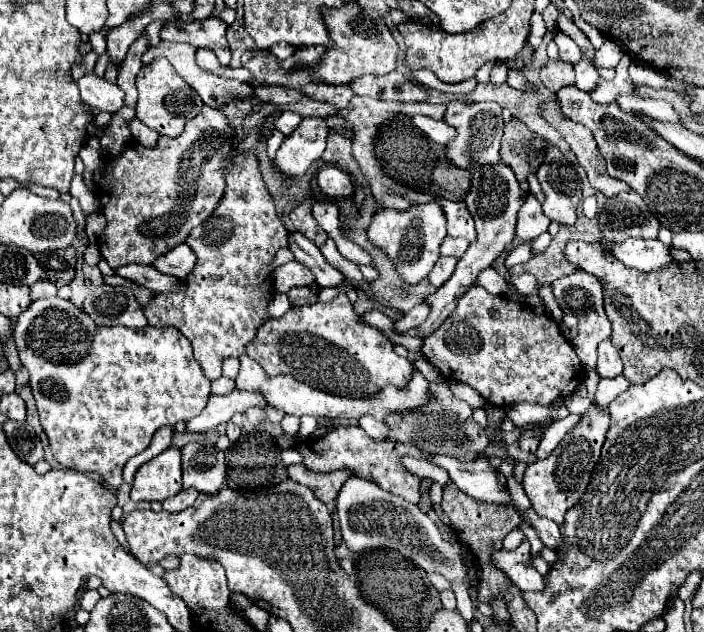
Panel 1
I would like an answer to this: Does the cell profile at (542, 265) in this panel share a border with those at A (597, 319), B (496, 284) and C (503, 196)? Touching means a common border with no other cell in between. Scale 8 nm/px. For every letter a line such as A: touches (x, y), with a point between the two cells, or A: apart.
A: touches (561, 276)
B: apart
C: apart

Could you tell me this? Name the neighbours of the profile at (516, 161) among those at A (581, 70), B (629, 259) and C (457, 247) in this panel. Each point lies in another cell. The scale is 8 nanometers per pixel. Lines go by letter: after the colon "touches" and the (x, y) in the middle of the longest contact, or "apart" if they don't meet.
A: apart
B: apart
C: apart

